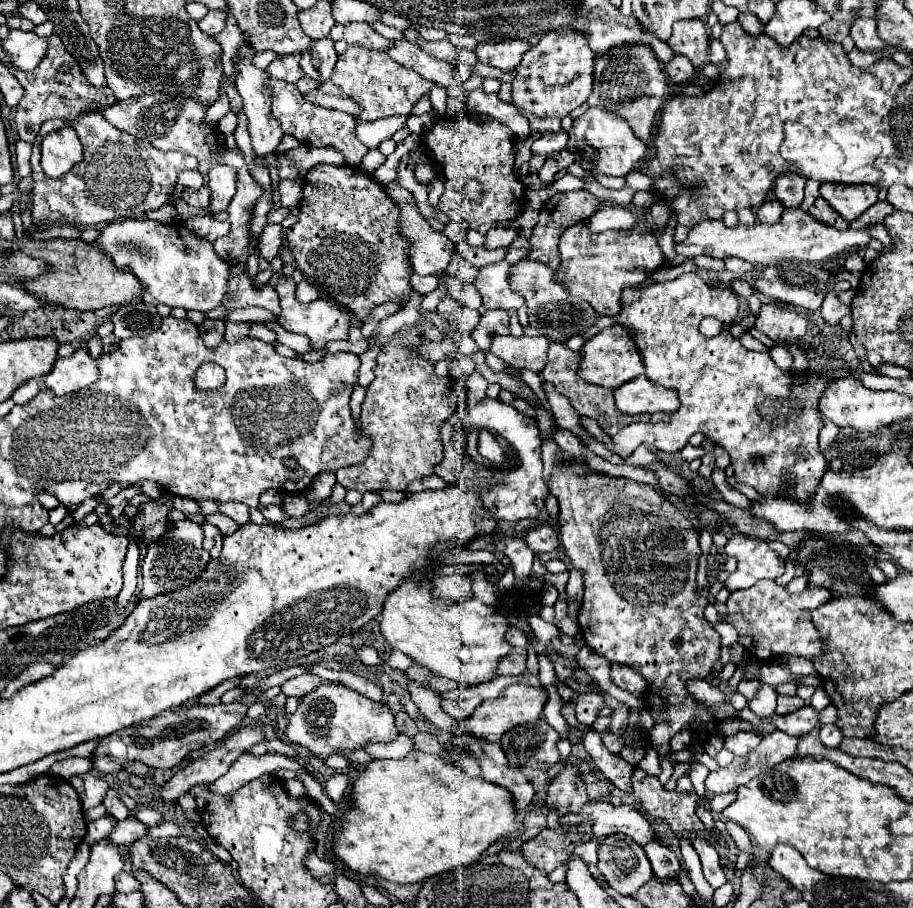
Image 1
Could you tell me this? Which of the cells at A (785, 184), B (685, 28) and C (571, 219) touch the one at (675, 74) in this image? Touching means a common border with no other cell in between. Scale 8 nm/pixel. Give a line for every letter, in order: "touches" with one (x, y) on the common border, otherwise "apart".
A: apart
B: touches (689, 59)
C: apart

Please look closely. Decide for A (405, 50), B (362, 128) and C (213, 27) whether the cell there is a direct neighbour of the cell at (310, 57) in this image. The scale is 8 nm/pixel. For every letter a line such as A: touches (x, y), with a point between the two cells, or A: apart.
A: apart
B: apart
C: apart

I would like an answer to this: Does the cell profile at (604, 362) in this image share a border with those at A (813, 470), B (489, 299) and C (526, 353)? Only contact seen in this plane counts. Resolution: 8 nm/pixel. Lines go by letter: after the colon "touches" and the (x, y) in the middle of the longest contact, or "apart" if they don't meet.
A: touches (636, 344)
B: apart
C: apart

